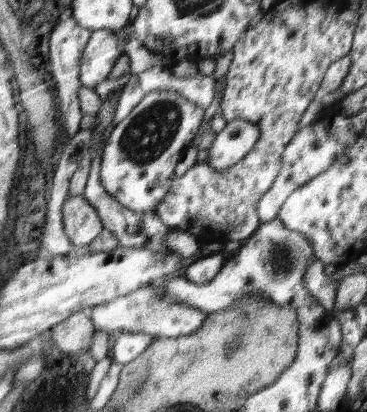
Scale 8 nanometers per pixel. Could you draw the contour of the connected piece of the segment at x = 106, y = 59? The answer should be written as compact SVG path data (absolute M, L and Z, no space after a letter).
M110 29L91 32L80 62L80 83L95 88L103 82L119 58L117 35Z

